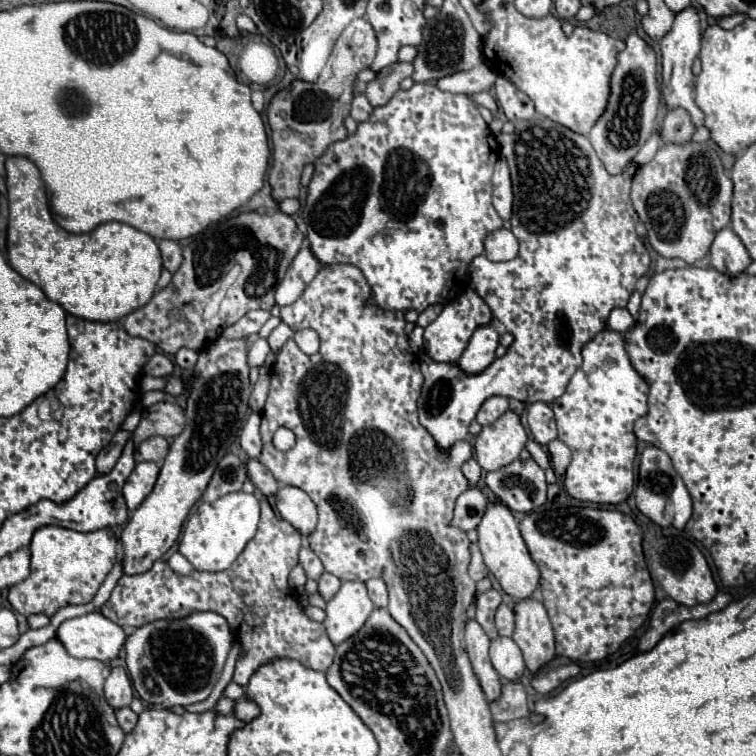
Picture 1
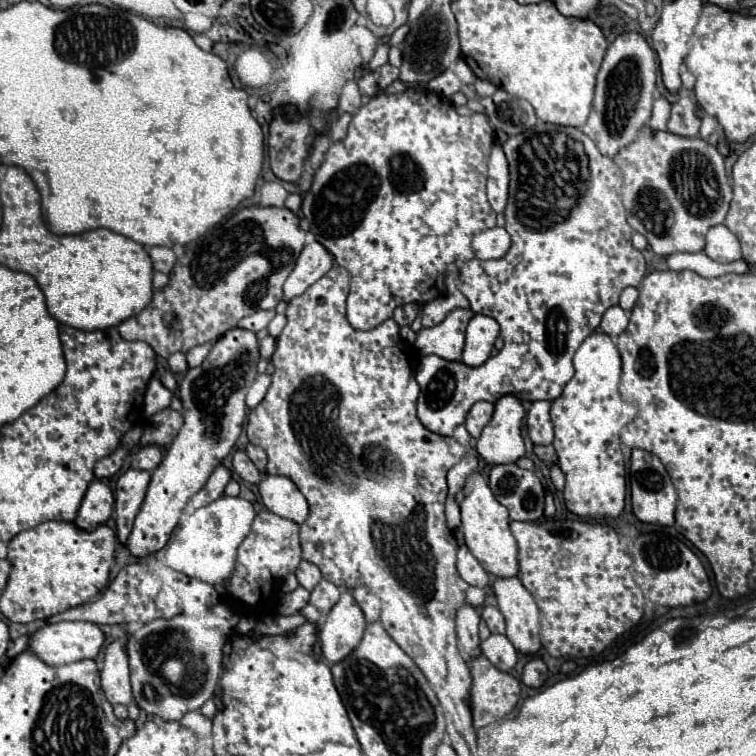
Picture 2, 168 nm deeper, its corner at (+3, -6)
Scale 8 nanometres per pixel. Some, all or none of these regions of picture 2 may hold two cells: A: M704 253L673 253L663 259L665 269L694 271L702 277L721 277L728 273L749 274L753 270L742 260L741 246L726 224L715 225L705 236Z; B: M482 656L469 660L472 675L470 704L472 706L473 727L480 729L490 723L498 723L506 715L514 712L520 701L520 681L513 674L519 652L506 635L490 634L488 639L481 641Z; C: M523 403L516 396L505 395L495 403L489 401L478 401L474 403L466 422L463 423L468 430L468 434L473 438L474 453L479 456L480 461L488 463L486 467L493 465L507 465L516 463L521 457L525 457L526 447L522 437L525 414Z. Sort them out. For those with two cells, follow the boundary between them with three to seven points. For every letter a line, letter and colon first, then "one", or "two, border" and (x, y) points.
A: two, border (704, 253), (713, 260), (723, 263), (741, 260)
B: two, border (482, 656), (499, 670), (512, 673)
C: two, border (495, 404), (491, 417), (475, 441)

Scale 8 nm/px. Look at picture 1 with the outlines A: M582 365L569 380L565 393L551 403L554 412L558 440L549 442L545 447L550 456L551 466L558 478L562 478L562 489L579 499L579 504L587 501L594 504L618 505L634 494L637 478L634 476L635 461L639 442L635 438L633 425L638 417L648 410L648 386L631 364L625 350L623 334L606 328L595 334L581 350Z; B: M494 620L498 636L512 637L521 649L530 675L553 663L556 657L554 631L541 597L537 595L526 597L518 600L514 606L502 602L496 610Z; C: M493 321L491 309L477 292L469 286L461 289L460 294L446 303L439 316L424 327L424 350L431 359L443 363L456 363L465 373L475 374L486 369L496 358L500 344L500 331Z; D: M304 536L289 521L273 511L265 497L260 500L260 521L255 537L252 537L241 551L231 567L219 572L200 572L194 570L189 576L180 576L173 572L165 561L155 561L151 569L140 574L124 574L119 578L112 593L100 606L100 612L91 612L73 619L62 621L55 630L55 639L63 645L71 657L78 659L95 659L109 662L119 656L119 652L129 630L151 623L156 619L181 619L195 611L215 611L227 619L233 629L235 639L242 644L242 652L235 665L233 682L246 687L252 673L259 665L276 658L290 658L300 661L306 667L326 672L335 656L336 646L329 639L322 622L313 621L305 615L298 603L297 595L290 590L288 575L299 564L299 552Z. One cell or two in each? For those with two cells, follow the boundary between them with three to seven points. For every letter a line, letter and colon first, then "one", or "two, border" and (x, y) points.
A: two, border (558, 440), (567, 447), (571, 455), (571, 460), (562, 478)
B: two, border (512, 606), (514, 619), (512, 636)
C: two, border (492, 321), (480, 324), (471, 333), (460, 357), (455, 361)
D: two, border (99, 612), (112, 620), (125, 629)

